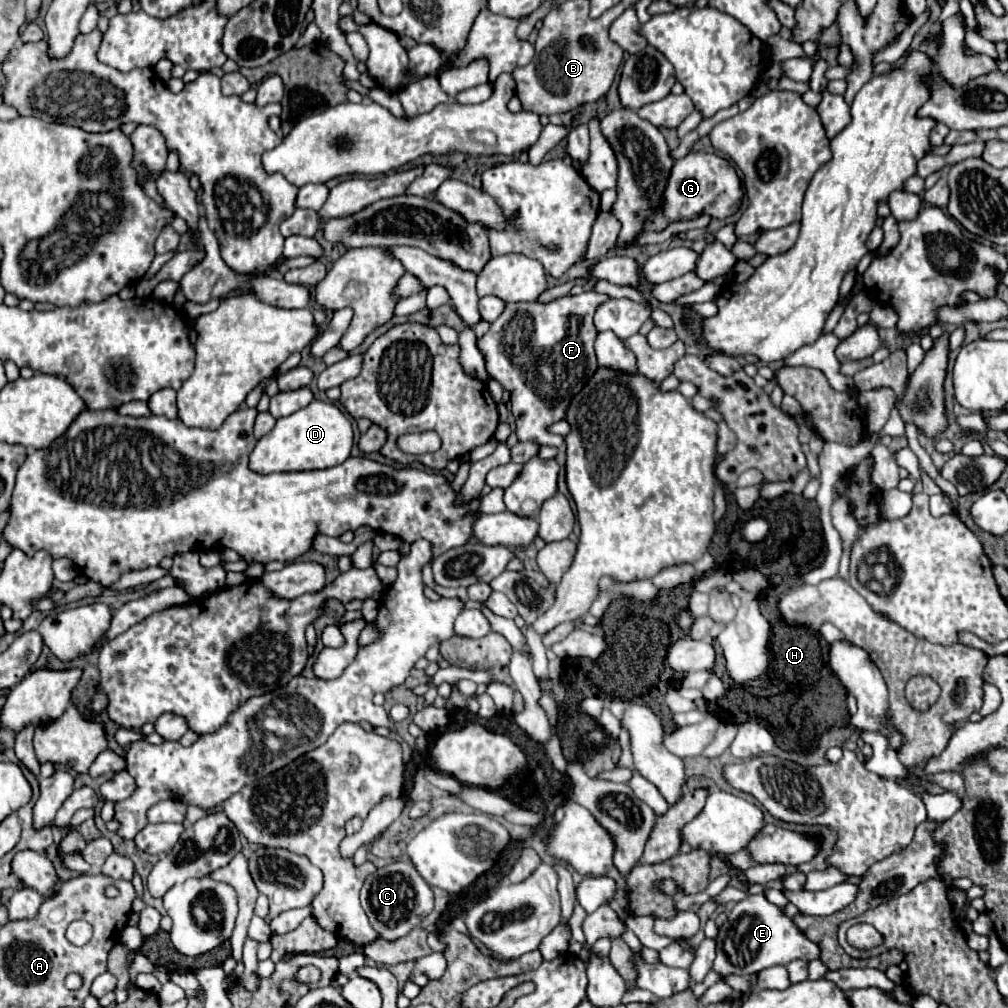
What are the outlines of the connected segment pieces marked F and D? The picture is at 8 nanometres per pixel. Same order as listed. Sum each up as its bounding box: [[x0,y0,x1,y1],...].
[[477,292,609,446],[249,400,353,474]]

